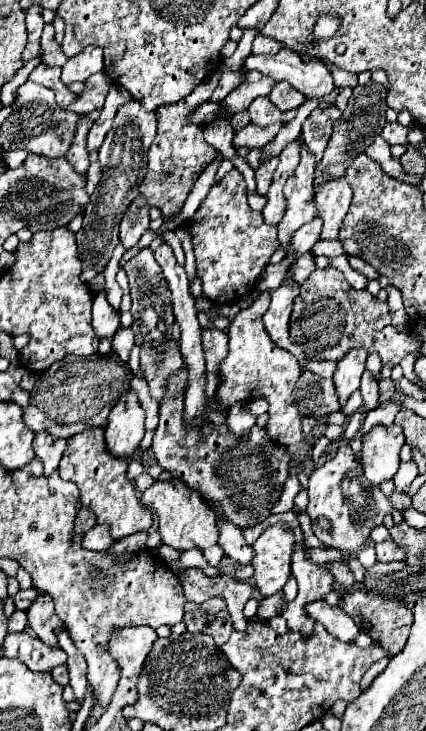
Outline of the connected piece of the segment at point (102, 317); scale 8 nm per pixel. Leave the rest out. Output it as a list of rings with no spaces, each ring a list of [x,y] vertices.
[[[99,292],[93,298],[93,330],[99,338],[113,338],[119,328],[119,312],[109,304],[107,294]]]

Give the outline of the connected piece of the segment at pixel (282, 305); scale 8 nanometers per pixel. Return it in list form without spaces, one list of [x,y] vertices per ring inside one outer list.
[[[289,270],[281,282],[279,288],[275,290],[269,290],[271,294],[271,306],[269,310],[265,312],[263,316],[263,322],[265,322],[265,330],[267,334],[271,336],[271,340],[285,348],[285,350],[297,350],[297,344],[293,344],[289,340],[289,314],[291,314],[291,308],[293,308],[293,300],[299,296],[299,284],[289,276]]]

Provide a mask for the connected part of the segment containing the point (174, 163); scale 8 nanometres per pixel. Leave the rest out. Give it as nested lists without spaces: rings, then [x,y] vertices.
[[[183,100],[157,108],[157,136],[147,152],[147,174],[139,186],[139,192],[151,206],[157,206],[163,216],[171,216],[183,206],[193,182],[217,154],[217,150],[203,140],[201,126],[191,126],[185,122],[191,112],[193,108],[187,108]]]

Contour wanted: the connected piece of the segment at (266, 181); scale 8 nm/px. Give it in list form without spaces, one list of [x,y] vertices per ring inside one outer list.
[[[275,156],[275,158],[267,160],[261,168],[257,168],[257,170],[255,170],[255,178],[257,178],[257,194],[261,194],[261,196],[265,196],[265,194],[267,194],[267,190],[269,190],[269,186],[271,186],[273,172],[275,172],[277,164],[279,164],[279,158]]]

